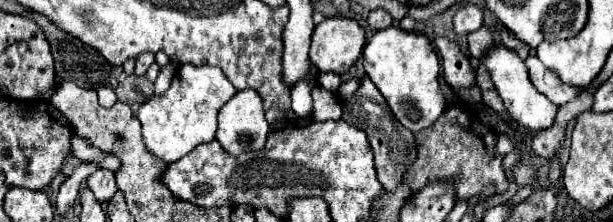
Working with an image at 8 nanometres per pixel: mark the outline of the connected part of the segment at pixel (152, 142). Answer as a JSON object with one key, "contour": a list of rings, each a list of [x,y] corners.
{"contour":[[[183,64],[175,72],[171,86],[161,96],[153,94],[143,102],[143,108],[137,110],[137,118],[143,128],[143,144],[149,154],[171,164],[173,160],[189,154],[195,146],[211,142],[217,134],[217,112],[235,96],[235,92],[235,86],[227,80],[221,68]]]}

